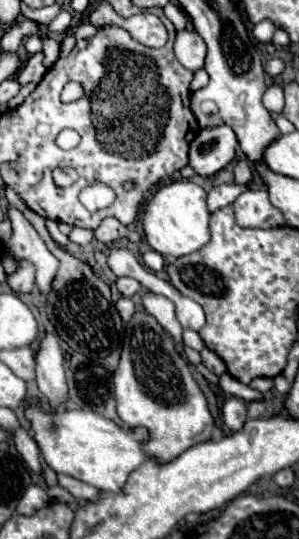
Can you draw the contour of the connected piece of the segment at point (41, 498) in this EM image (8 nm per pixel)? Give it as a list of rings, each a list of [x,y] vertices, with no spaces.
[[[30,484],[30,486],[26,488],[26,492],[24,492],[24,496],[20,498],[16,512],[30,516],[30,514],[34,514],[36,510],[40,510],[42,506],[46,506],[48,502],[50,502],[50,498],[48,498],[46,490],[40,488],[40,486],[36,486],[36,484]]]

